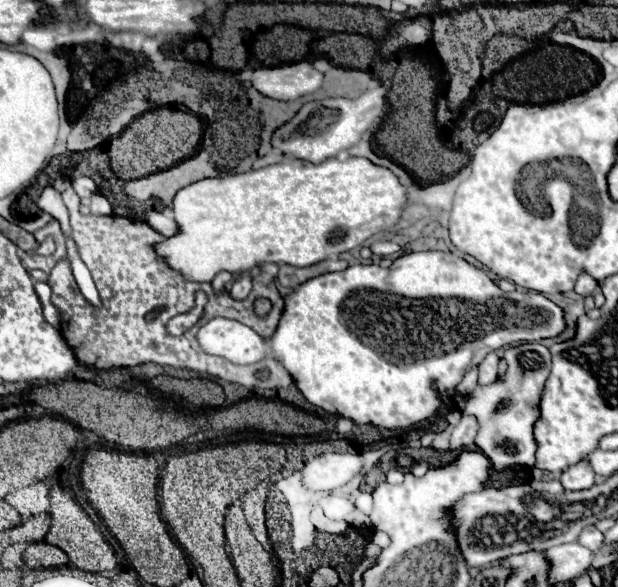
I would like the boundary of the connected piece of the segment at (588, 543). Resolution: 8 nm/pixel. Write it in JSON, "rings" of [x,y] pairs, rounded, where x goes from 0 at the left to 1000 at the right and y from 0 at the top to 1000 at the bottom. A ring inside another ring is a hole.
{"rings":[[[964,896],[945,899],[945,906],[939,906],[935,927],[942,927],[942,930],[948,930],[948,934],[955,934],[955,937],[964,940],[964,937],[971,937],[971,930],[974,930],[974,906],[971,906]]]}

